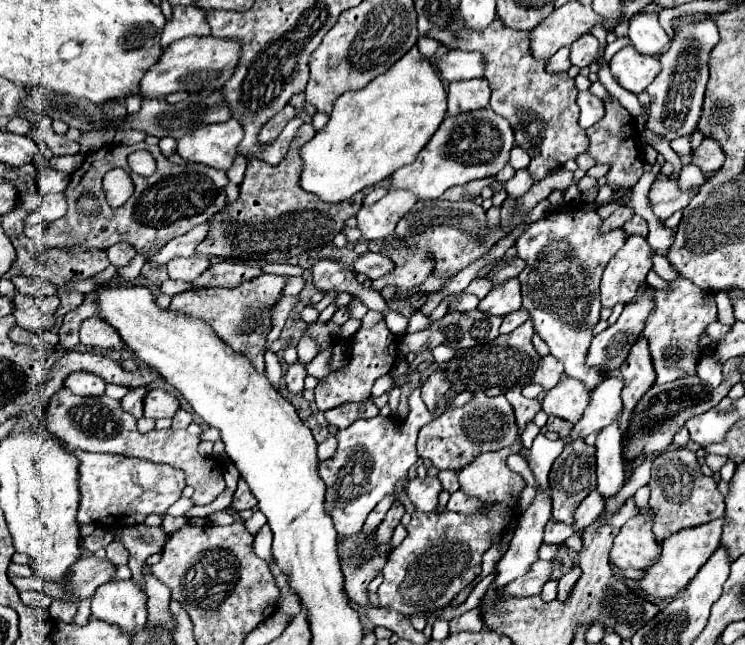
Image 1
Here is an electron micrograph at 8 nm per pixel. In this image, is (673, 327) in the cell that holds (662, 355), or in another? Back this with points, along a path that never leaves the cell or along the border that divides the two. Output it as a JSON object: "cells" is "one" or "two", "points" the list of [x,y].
{"cells":"one","points":[[661,340]]}

